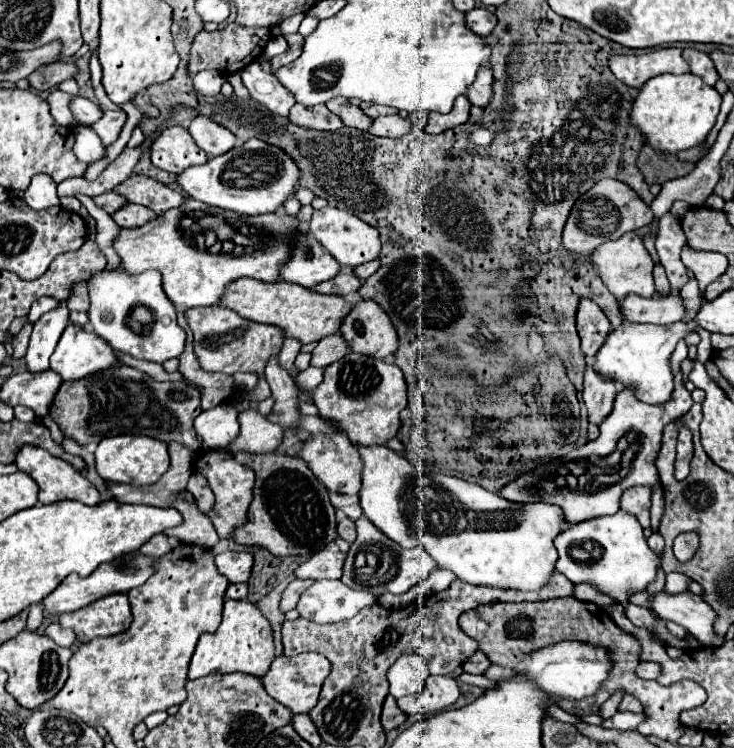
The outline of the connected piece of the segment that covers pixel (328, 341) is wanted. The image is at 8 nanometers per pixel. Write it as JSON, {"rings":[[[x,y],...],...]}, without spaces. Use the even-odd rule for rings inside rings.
{"rings":[[[341,335],[325,337],[325,339],[321,339],[321,341],[315,345],[315,349],[313,349],[313,353],[311,353],[311,365],[325,369],[325,367],[331,365],[333,361],[343,359],[343,357],[347,355],[347,351],[349,351],[349,349],[347,349],[347,343],[345,343],[345,339],[343,339]]]}

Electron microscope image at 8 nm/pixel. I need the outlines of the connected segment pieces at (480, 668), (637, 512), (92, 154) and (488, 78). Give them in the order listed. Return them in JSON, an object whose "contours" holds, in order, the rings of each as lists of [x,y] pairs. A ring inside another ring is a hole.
{"contours":[[[[477,649],[465,663],[463,663],[463,671],[471,673],[471,675],[483,675],[489,669],[491,661],[485,657],[485,653],[481,653],[481,649]]],[[[631,487],[621,497],[621,509],[633,513],[643,529],[649,529],[649,509],[651,509],[651,487]]],[[[81,125],[75,131],[75,137],[77,137],[77,141],[73,145],[73,151],[77,153],[77,157],[83,163],[95,163],[95,161],[99,161],[105,155],[105,145],[101,143],[99,135],[93,133],[93,129]]],[[[491,67],[481,69],[481,73],[477,73],[477,81],[467,91],[467,99],[471,101],[471,105],[477,105],[477,107],[487,107],[489,105],[489,99],[493,95],[491,83],[493,83]]]]}

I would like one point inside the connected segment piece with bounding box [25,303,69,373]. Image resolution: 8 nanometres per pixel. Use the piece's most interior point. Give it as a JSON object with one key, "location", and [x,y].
{"location":[46,332]}

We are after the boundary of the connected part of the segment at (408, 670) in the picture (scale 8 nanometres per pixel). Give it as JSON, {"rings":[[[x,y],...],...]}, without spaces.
{"rings":[[[403,653],[387,671],[389,695],[395,699],[403,695],[417,695],[423,691],[427,677],[427,661],[419,653]]]}

